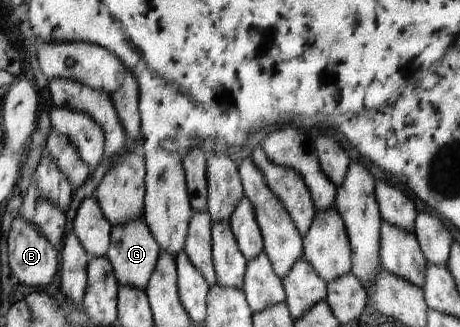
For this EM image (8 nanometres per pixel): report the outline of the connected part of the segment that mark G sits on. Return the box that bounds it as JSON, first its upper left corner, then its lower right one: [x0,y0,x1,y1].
[106,216,160,292]

